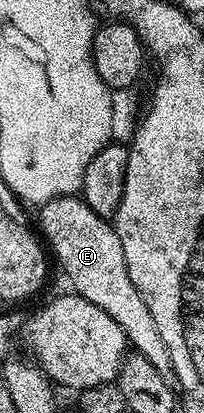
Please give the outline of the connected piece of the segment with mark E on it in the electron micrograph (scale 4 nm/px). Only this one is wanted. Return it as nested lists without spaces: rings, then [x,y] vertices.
[[[78,195],[59,196],[56,200],[49,200],[38,212],[42,239],[53,256],[55,251],[68,282],[75,287],[72,288],[74,295],[105,310],[105,314],[109,314],[109,318],[121,326],[128,345],[138,355],[149,358],[157,374],[161,374],[167,384],[174,385],[175,371],[169,350],[165,346],[165,338],[161,338],[161,330],[157,330],[157,322],[153,322],[153,314],[149,314],[145,298],[141,298],[137,286],[133,286],[129,278],[125,254],[121,250],[121,238],[117,238],[114,223],[108,217],[93,214],[93,210],[89,210],[89,206]]]

